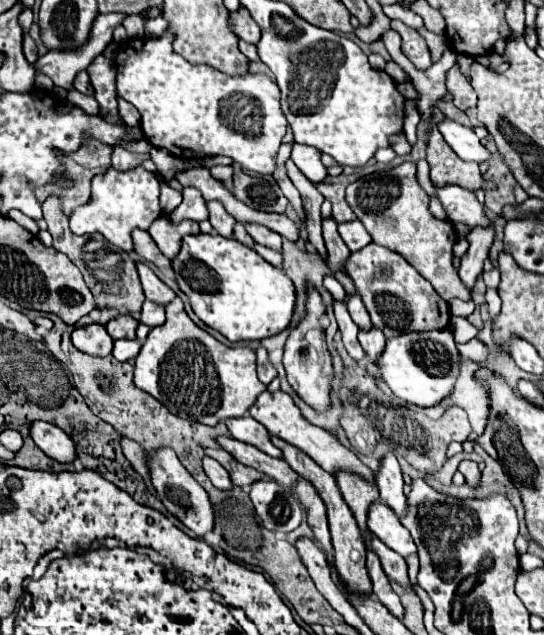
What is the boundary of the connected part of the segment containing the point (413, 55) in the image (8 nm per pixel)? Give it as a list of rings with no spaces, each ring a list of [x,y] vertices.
[[[392,21],[392,23],[390,23],[390,29],[394,29],[394,31],[400,33],[400,37],[402,37],[402,51],[404,51],[406,57],[416,65],[416,69],[424,71],[424,69],[428,69],[428,67],[432,65],[428,45],[426,45],[426,41],[418,35],[418,31],[408,29],[402,21]]]

